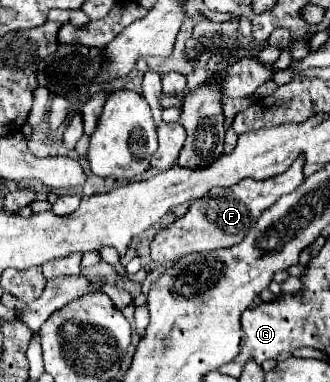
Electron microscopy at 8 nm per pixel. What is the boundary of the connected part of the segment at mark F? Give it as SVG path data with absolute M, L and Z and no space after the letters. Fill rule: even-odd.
M299 157L299 161L295 161L279 177L271 177L265 181L243 179L243 181L235 183L233 187L211 189L211 193L193 201L189 211L181 219L177 219L169 227L157 231L155 239L151 241L153 263L167 265L167 263L173 263L195 251L215 251L221 247L233 247L233 245L241 243L245 239L245 235L249 233L249 229L255 227L255 221L267 207L271 207L281 195L291 193L301 185L301 181L305 179L303 165L305 165L305 161L303 161L303 157Z

